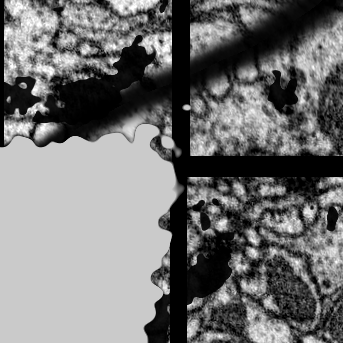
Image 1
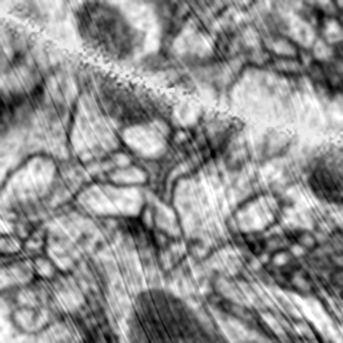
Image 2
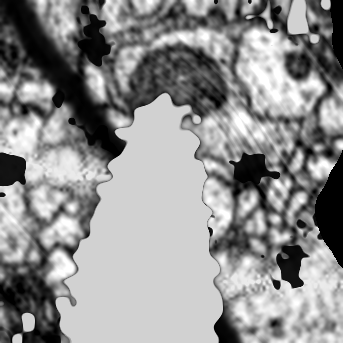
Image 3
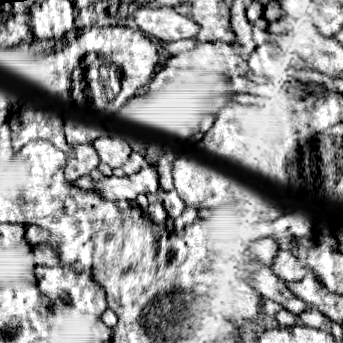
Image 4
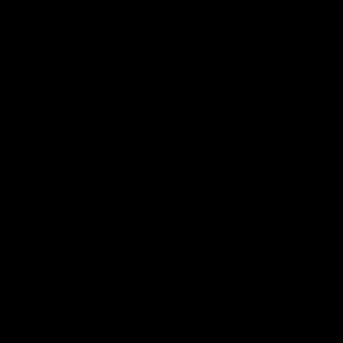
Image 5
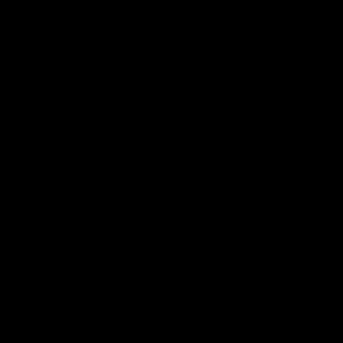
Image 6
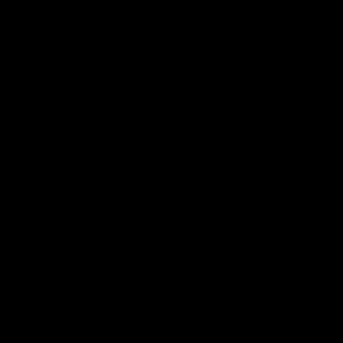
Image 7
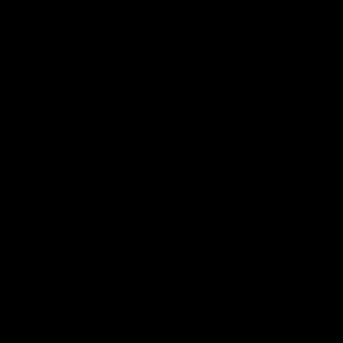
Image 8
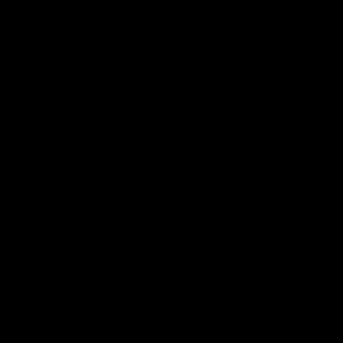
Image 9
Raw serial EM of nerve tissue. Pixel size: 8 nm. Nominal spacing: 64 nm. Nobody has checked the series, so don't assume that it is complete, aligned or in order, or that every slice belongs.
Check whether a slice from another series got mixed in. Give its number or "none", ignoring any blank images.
3

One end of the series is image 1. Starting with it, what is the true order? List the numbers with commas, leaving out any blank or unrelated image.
1, 4, 2

